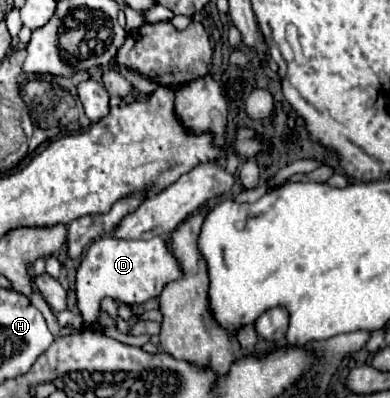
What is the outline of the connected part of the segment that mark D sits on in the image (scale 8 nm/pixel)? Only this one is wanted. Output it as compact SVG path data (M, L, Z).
M106 235L92 241L76 273L78 309L88 323L94 323L100 311L100 301L104 297L112 297L128 305L140 305L152 297L158 297L170 281L176 281L180 277L182 267L170 251L168 237L156 235L144 241L144 239L118 239Z

